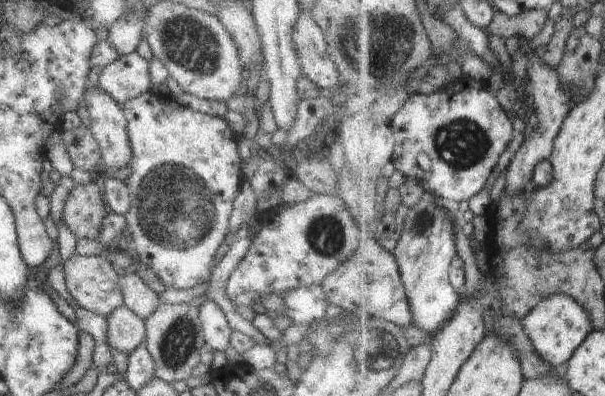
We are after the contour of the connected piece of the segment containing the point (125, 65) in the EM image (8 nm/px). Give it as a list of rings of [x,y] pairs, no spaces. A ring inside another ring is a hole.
[[[138,53],[121,56],[104,66],[98,84],[118,104],[150,91],[150,86],[153,86],[148,62]]]

